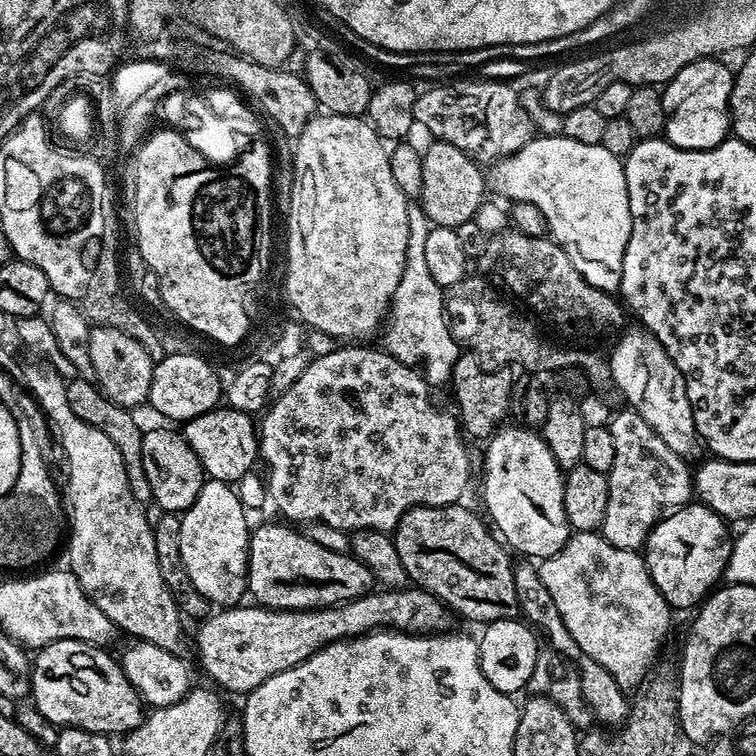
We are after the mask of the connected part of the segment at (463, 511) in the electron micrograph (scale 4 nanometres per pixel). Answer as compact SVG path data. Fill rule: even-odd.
M463 503L418 506L402 514L394 530L394 541L408 579L443 602L455 615L457 612L468 620L477 620L477 625L519 617L520 603L514 586L516 570L514 560L508 557L509 549L483 519L480 521L464 507Z

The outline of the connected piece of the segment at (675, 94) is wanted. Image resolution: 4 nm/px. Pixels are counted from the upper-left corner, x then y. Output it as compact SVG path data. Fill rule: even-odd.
M720 58L695 60L686 65L669 84L662 88L662 110L664 111L663 139L669 140L674 146L686 150L706 150L718 146L730 136L730 113L728 103L732 93L734 79L733 69L724 65L725 61Z

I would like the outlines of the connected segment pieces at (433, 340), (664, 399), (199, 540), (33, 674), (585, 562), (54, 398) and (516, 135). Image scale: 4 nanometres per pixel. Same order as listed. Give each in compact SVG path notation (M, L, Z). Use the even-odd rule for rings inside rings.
M409 201L407 206L408 235L406 266L402 278L394 292L392 305L389 308L383 336L385 351L398 358L404 365L415 368L421 377L436 388L451 381L453 367L462 354L460 345L449 330L447 316L444 312L444 293L430 275L426 261L426 237L432 225L429 223L419 201Z
M643 326L629 327L619 333L620 341L612 348L612 354L607 357L610 374L615 391L624 395L624 400L631 411L636 412L678 454L685 462L691 461L691 456L702 452L702 441L696 435L694 414L690 406L690 398L686 398L686 382L674 366L670 354L654 338L652 333Z
M205 479L202 490L198 490L198 498L194 498L194 506L190 506L180 516L180 549L184 573L188 576L188 584L200 596L205 596L212 606L236 606L245 599L248 591L248 537L250 523L246 517L246 509L236 497L236 489L231 483L222 480Z
M81 640L50 642L35 653L30 664L30 700L52 724L105 734L132 732L146 715L146 705L120 669L119 659L111 656L101 645L87 644Z
M599 531L572 532L566 546L562 546L558 554L543 557L539 561L538 571L542 586L550 590L550 598L554 598L554 606L558 606L558 614L562 614L562 622L566 622L566 630L570 630L570 638L574 638L581 653L598 662L598 666L610 670L614 682L618 682L620 688L639 689L661 659L660 647L672 628L674 615L672 605L666 602L652 580L643 555L630 548L614 546Z
M32 362L24 368L23 383L28 384L27 391L30 393L31 399L44 412L45 418L48 420L48 426L54 437L55 443L58 445L59 451L64 451L64 460L68 463L68 496L66 492L66 504L70 509L70 532L72 528L72 537L67 537L68 542L68 564L67 567L76 575L78 582L82 586L82 590L94 602L94 606L98 606L98 610L110 618L112 624L121 631L132 635L133 639L150 641L156 646L161 646L164 650L170 650L176 655L185 655L186 642L182 639L182 618L180 610L176 606L176 600L172 597L173 589L165 582L162 570L158 570L158 554L154 550L154 534L152 533L152 525L147 521L144 513L145 505L139 504L134 498L134 494L130 490L130 482L126 478L126 466L122 462L122 454L118 454L118 446L114 446L114 442L110 442L110 438L106 438L106 434L102 434L102 430L98 430L94 426L90 426L86 422L82 422L82 418L78 418L78 414L74 414L74 410L70 410L70 402L66 402L66 380L65 377L59 376L53 368L48 367L43 362Z
M460 80L457 84L440 84L437 88L421 91L414 102L415 123L436 140L444 140L450 146L458 146L468 156L477 161L495 162L506 156L513 156L534 135L532 116L524 109L521 93L515 92L508 82L499 84L496 80Z

